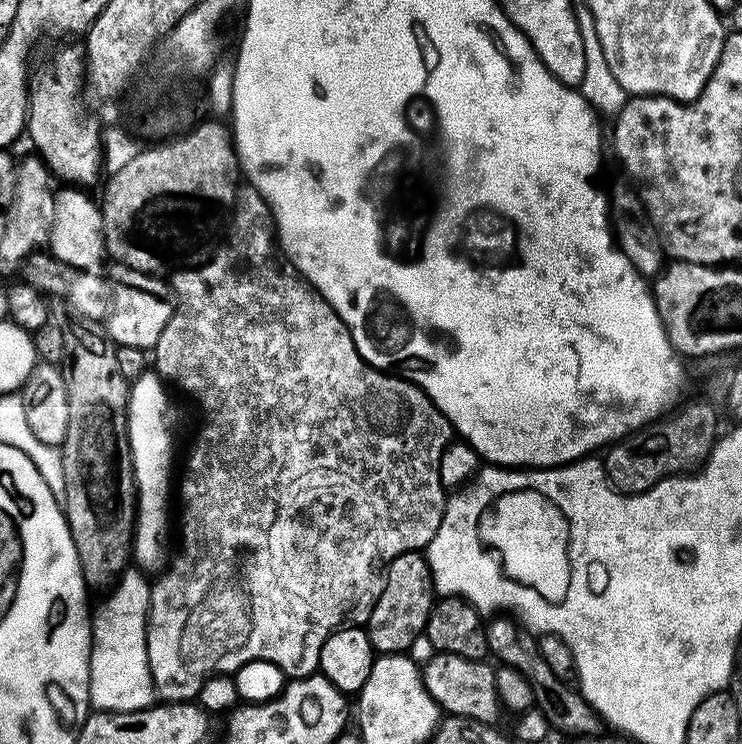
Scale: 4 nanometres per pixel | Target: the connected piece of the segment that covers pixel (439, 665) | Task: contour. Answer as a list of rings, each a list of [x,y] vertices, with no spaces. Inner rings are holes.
[[[449,652],[432,654],[428,665],[423,665],[422,675],[426,690],[447,715],[465,716],[495,725],[496,715],[502,712],[502,705],[496,693],[496,668],[488,665],[487,659],[467,660]]]

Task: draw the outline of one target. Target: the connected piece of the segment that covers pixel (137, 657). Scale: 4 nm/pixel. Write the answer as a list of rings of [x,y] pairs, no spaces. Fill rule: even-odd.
[[[129,566],[120,574],[119,580],[116,581],[114,587],[107,593],[108,597],[100,604],[100,609],[95,609],[92,620],[92,648],[91,648],[91,680],[88,683],[89,703],[99,711],[114,711],[114,712],[132,712],[135,709],[144,709],[151,707],[155,701],[155,688],[153,686],[152,676],[149,674],[148,655],[146,654],[146,638],[145,626],[148,621],[148,610],[150,607],[149,594],[151,592],[151,585],[149,577],[144,577],[145,573],[139,567]]]

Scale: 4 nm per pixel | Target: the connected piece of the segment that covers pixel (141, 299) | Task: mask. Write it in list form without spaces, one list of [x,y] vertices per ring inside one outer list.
[[[128,272],[124,276],[124,285],[114,292],[114,307],[106,317],[106,335],[113,344],[122,347],[136,347],[143,350],[155,349],[166,322],[176,313],[174,288],[160,276],[151,276],[148,272]]]

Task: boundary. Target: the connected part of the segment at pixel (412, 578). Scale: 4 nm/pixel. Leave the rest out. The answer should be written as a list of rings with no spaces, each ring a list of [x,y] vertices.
[[[417,550],[395,556],[386,565],[380,586],[380,597],[374,602],[374,610],[370,610],[370,618],[366,625],[373,653],[382,656],[407,653],[407,648],[419,636],[421,639],[425,635],[433,603],[432,571],[428,565],[427,555]]]

